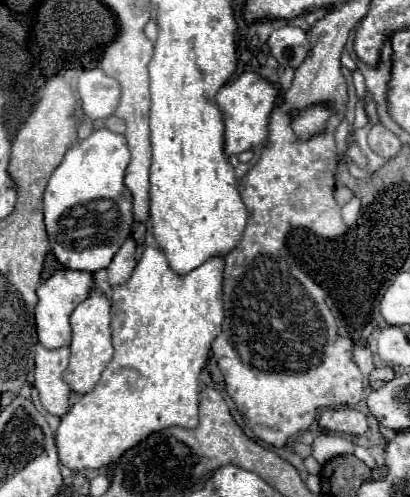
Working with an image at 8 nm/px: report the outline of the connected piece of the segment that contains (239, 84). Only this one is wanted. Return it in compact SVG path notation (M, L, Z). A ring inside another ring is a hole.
M244 72L234 82L228 82L218 90L216 102L218 102L218 108L224 112L224 152L226 156L264 146L266 136L268 136L268 118L270 118L272 108L276 106L278 94L280 94L278 88L274 88L274 84L270 84L256 72Z

